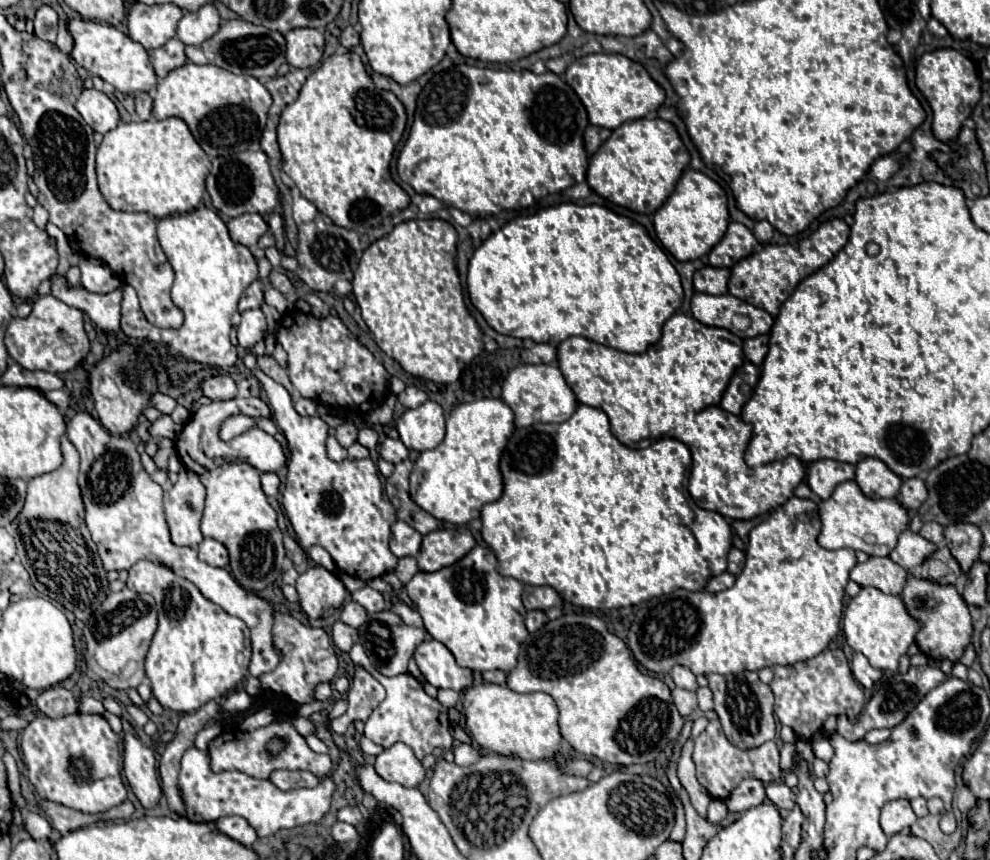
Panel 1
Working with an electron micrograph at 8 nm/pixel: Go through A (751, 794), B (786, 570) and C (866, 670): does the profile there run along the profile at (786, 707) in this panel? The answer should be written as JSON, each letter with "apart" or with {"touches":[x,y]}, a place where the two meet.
{"A":"apart","B":{"touches":[802,660]},"C":{"touches":[854,676]}}

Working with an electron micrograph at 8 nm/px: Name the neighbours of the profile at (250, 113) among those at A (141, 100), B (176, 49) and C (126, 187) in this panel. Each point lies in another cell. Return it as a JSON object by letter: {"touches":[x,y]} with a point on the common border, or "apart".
{"A":{"touches":[152,104]},"B":{"touches":[172,69]},"C":{"touches":[188,129]}}

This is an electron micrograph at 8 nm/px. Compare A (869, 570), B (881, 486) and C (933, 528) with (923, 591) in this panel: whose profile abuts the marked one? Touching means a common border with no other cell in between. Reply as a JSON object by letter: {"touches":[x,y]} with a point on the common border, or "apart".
{"A":{"touches":[905,583]},"B":"apart","C":"apart"}

